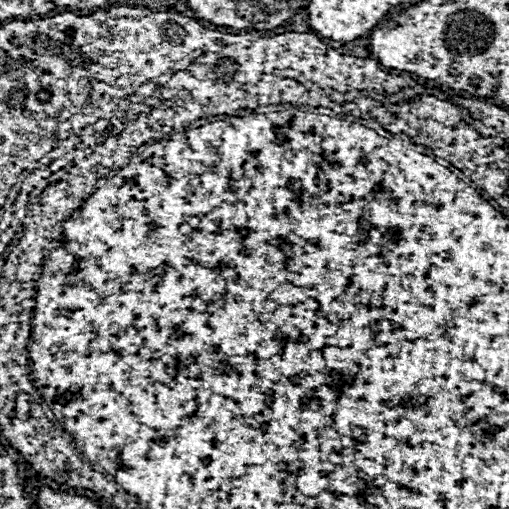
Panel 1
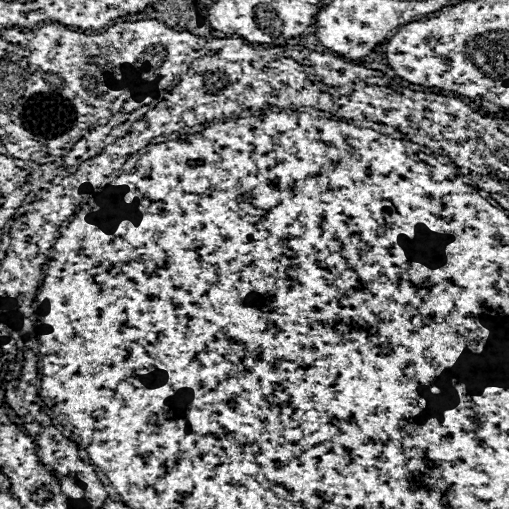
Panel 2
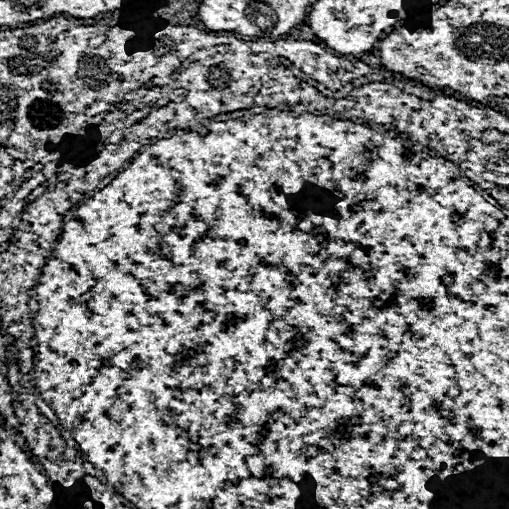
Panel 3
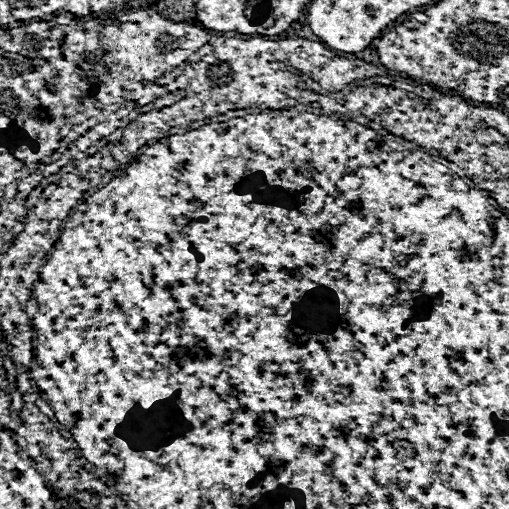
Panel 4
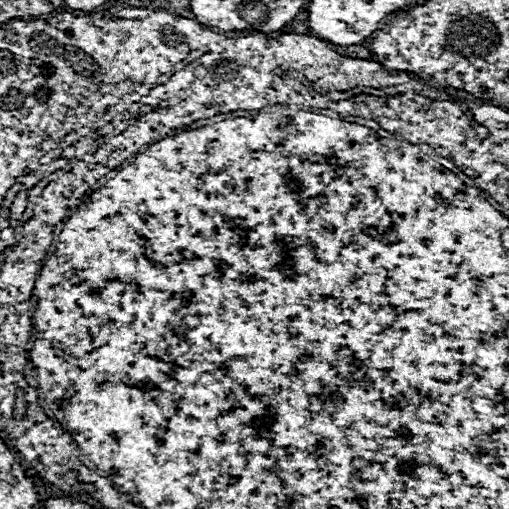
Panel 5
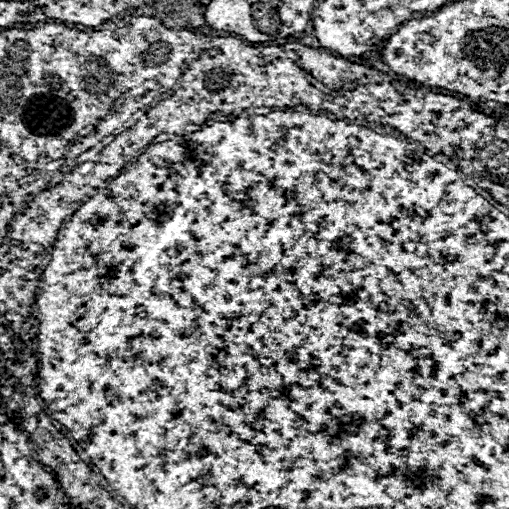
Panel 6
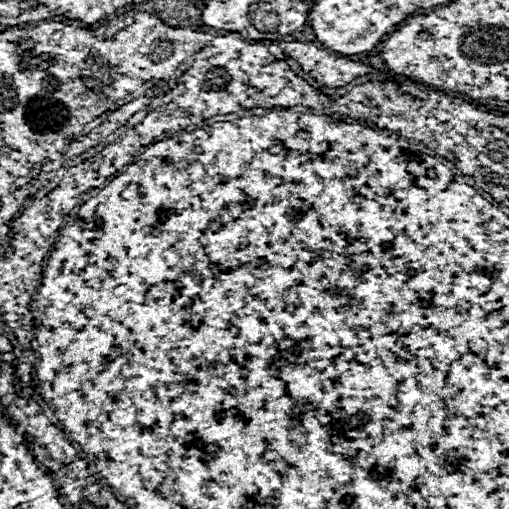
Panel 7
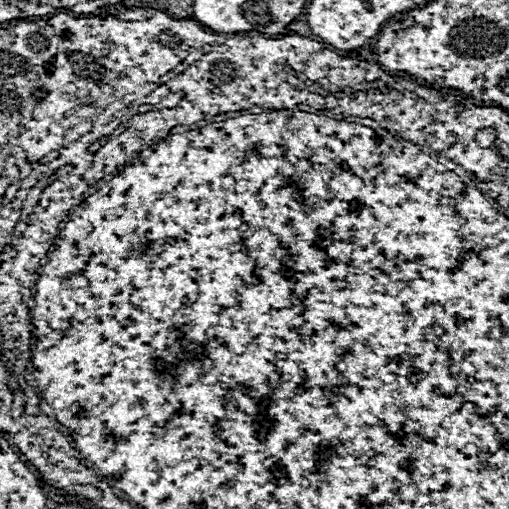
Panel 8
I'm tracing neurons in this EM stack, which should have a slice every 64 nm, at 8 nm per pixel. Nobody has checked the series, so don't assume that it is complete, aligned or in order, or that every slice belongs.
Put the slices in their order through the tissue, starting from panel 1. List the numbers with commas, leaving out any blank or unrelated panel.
1, 5, 8, 4, 3, 7, 6, 2

